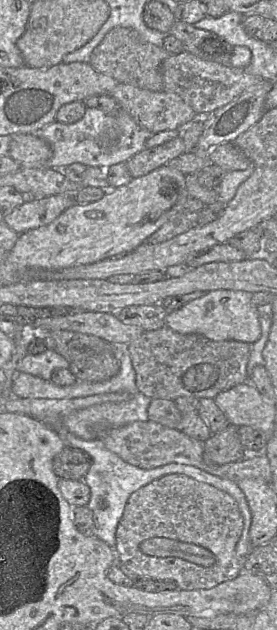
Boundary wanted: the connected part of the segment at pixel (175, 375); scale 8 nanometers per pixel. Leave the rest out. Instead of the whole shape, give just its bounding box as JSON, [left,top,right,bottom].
[128,327,251,400]

